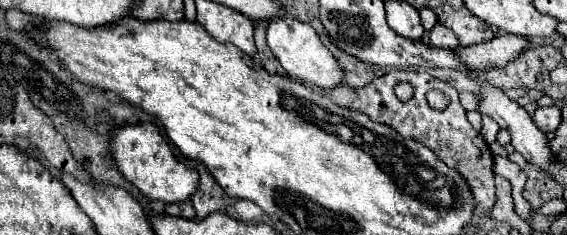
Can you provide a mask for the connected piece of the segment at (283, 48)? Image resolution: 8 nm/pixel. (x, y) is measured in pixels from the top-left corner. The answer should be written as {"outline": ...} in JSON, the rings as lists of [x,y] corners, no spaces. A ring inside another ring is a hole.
{"outline":[[[279,16],[269,22],[267,26],[267,44],[275,58],[281,62],[285,72],[301,82],[317,84],[323,90],[331,90],[331,86],[339,84],[343,78],[343,72],[333,58],[333,54],[321,44],[317,32],[311,28],[311,24],[305,24],[293,16]]]}

